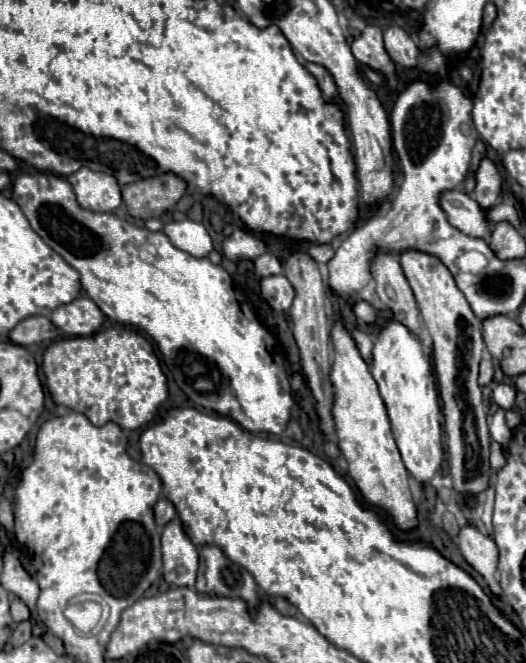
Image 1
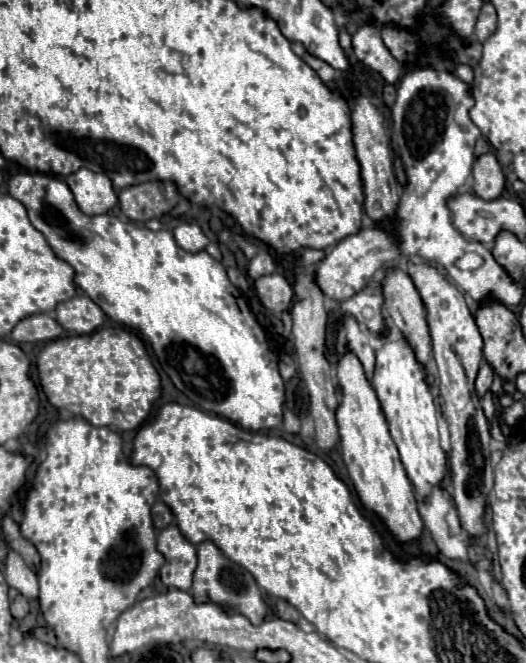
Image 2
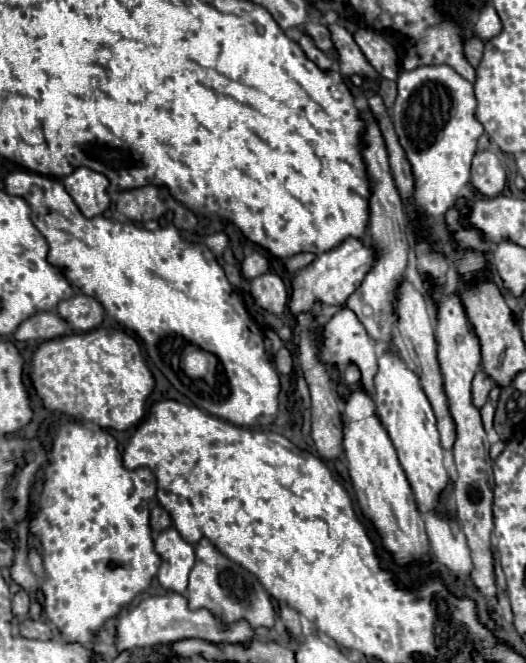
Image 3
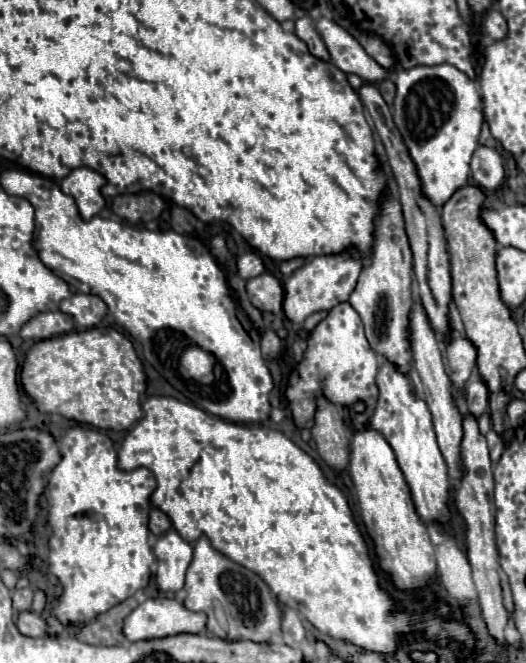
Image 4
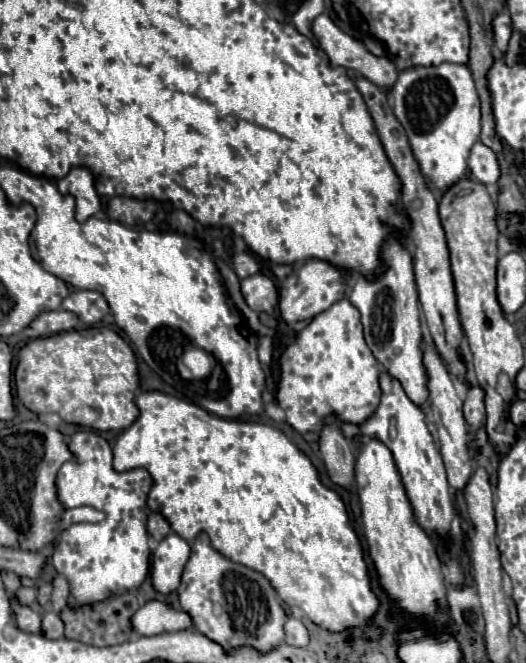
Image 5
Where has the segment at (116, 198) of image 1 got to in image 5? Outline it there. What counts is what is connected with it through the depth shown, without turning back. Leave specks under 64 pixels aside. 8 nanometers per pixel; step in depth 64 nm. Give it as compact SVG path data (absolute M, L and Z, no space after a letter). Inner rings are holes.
M72 168L62 180L56 182L62 194L70 194L76 200L76 220L86 222L100 210L100 198L94 188L94 174L88 168Z

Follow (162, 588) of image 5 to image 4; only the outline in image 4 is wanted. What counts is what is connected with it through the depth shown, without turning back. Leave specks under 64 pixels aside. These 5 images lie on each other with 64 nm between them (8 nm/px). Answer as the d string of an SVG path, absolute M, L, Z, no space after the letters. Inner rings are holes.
M176 530L160 536L154 546L156 584L162 592L180 592L184 586L186 568L192 562L192 546L178 536Z

